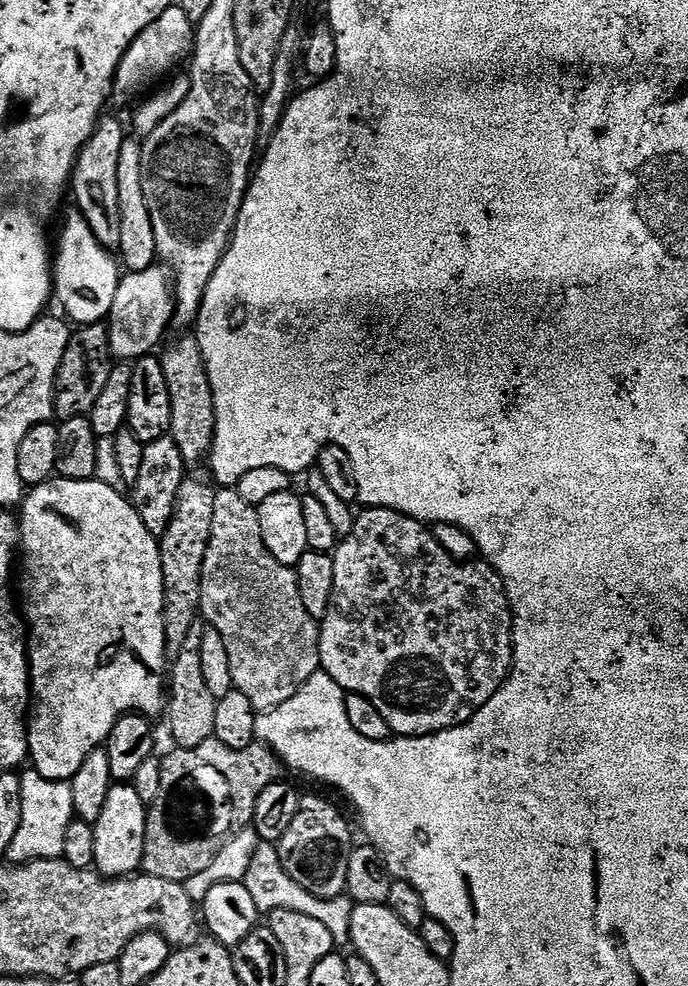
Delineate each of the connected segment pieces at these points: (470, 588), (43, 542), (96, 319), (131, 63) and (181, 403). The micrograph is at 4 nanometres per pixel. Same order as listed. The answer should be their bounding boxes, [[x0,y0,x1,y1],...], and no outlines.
[[320,508,514,737],[18,478,170,781],[52,210,122,326],[114,6,193,97],[159,335,216,465]]

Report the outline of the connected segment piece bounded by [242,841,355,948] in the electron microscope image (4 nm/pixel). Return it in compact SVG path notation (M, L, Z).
M259 841L242 883L253 897L254 904L261 914L270 913L274 909L293 910L300 914L307 914L310 918L315 918L326 926L330 931L330 936L334 938L336 947L343 948L344 945L347 947L351 943L349 938L350 918L355 908L352 898L345 894L324 899L310 894L308 890L303 890L302 886L298 885L298 882L291 878L285 868L281 866L279 847L275 843Z

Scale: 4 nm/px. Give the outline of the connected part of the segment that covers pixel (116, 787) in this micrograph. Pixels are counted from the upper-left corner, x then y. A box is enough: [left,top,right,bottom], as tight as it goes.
[94,783,148,878]

